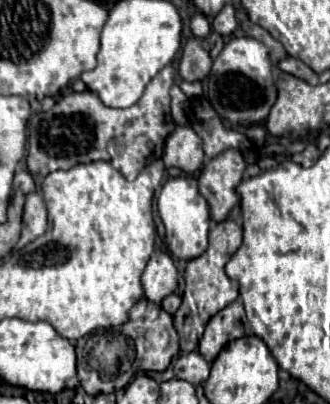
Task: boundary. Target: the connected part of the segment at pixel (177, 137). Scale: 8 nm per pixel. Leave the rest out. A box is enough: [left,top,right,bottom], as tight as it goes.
[162,127,204,173]

